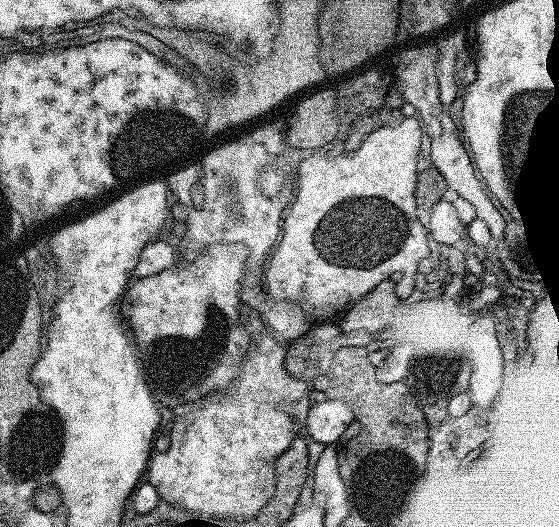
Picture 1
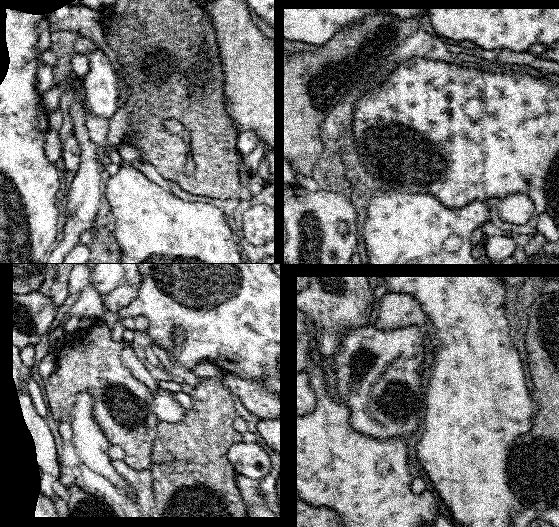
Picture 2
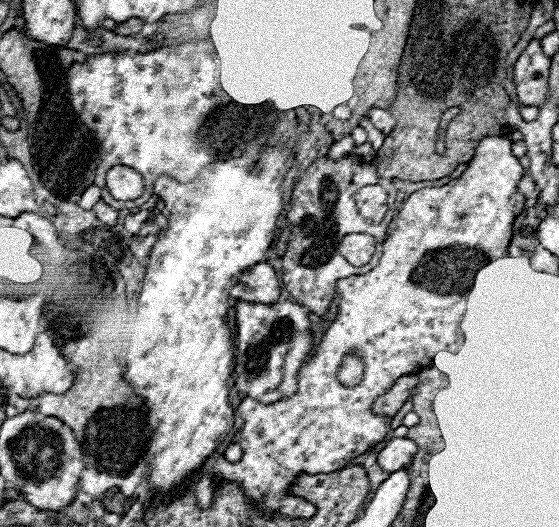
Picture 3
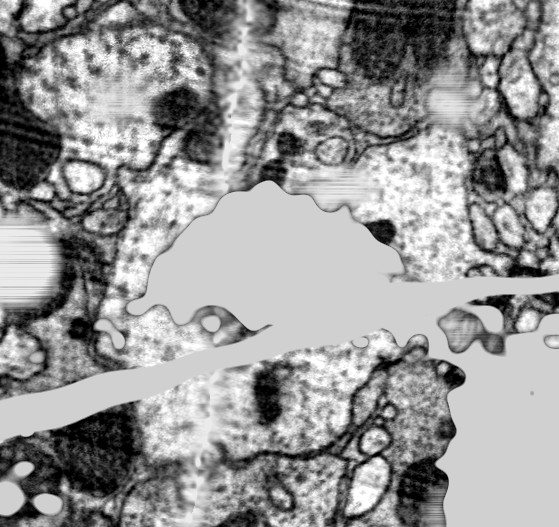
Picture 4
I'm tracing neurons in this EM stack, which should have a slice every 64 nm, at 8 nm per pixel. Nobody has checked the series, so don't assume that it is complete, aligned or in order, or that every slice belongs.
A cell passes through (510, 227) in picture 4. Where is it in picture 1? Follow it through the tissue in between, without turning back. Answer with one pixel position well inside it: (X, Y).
(444, 221)

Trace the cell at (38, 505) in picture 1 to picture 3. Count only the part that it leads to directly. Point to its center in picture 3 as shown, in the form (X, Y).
(113, 500)

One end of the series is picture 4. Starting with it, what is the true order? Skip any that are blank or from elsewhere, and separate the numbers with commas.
4, 3, 2, 1

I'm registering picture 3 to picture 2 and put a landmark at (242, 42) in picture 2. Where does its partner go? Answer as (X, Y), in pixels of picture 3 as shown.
(388, 24)

